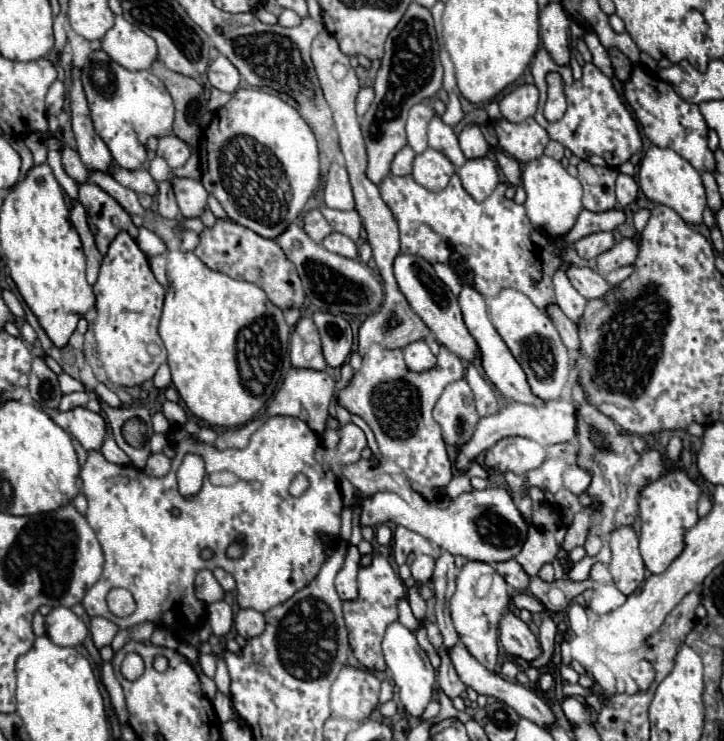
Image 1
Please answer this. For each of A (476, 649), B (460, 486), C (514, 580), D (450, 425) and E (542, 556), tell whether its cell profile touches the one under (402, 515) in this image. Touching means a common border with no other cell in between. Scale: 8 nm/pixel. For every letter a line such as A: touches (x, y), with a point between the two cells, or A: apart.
A: touches (481, 561)
B: touches (461, 493)
C: touches (504, 560)
D: apart
E: touches (523, 543)

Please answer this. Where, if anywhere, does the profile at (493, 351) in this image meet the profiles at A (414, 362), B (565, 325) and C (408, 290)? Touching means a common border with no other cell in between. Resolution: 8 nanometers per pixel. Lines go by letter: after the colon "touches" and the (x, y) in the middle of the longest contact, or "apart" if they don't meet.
A: apart
B: apart
C: touches (466, 325)

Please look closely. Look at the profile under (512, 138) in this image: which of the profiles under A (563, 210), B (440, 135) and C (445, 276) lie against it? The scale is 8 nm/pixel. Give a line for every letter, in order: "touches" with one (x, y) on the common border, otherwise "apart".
A: touches (533, 159)
B: apart
C: apart

